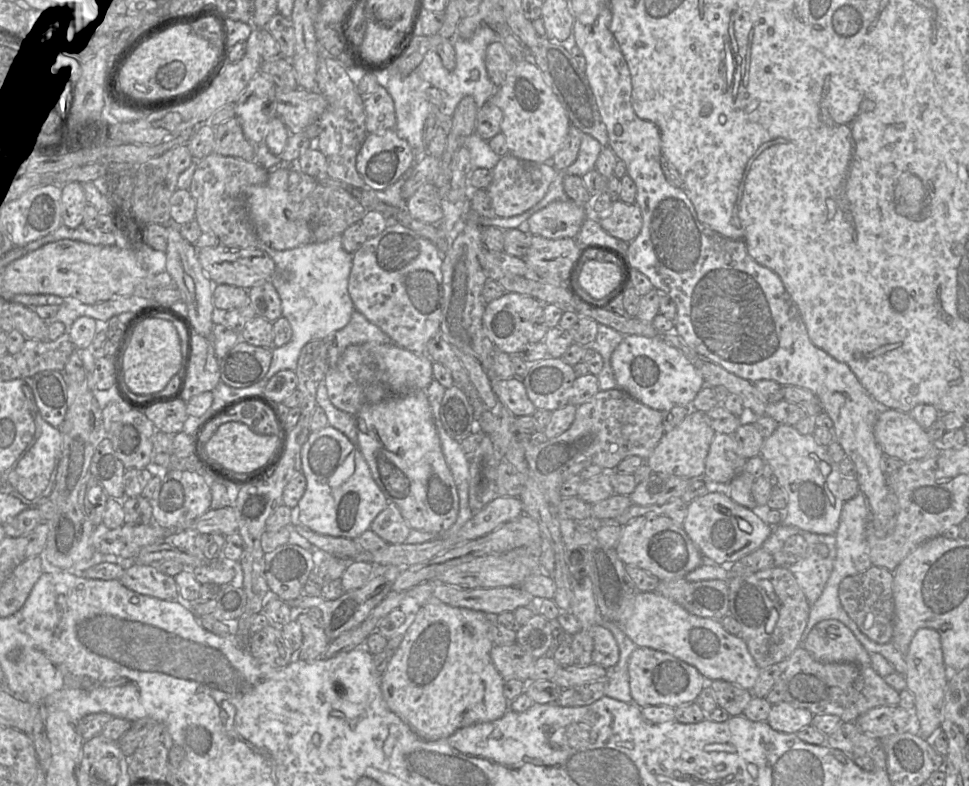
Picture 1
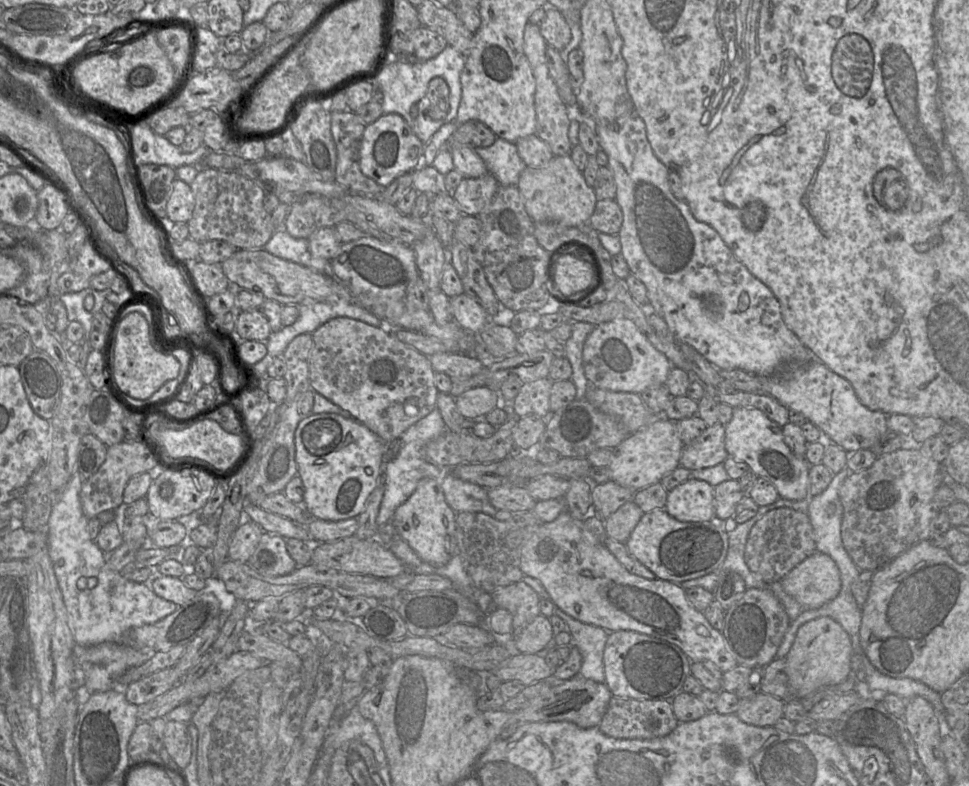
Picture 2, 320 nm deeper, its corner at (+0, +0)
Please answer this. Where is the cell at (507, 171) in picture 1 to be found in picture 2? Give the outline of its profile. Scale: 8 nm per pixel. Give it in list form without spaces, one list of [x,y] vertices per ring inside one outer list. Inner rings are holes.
[[[488,173],[480,178],[464,178],[452,197],[463,215],[477,216],[491,203],[498,188],[498,181]]]

